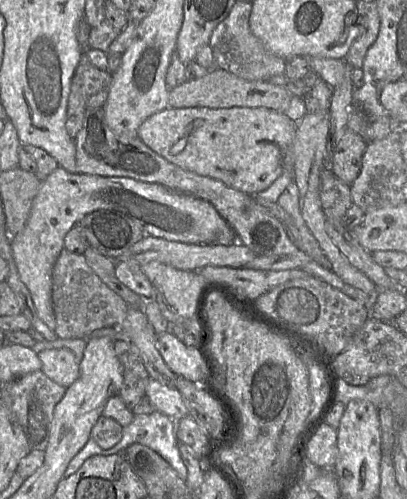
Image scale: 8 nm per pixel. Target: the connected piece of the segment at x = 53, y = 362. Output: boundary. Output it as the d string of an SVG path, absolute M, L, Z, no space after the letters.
M48 349L37 355L42 363L41 371L55 383L68 388L79 377L80 363L71 350Z

